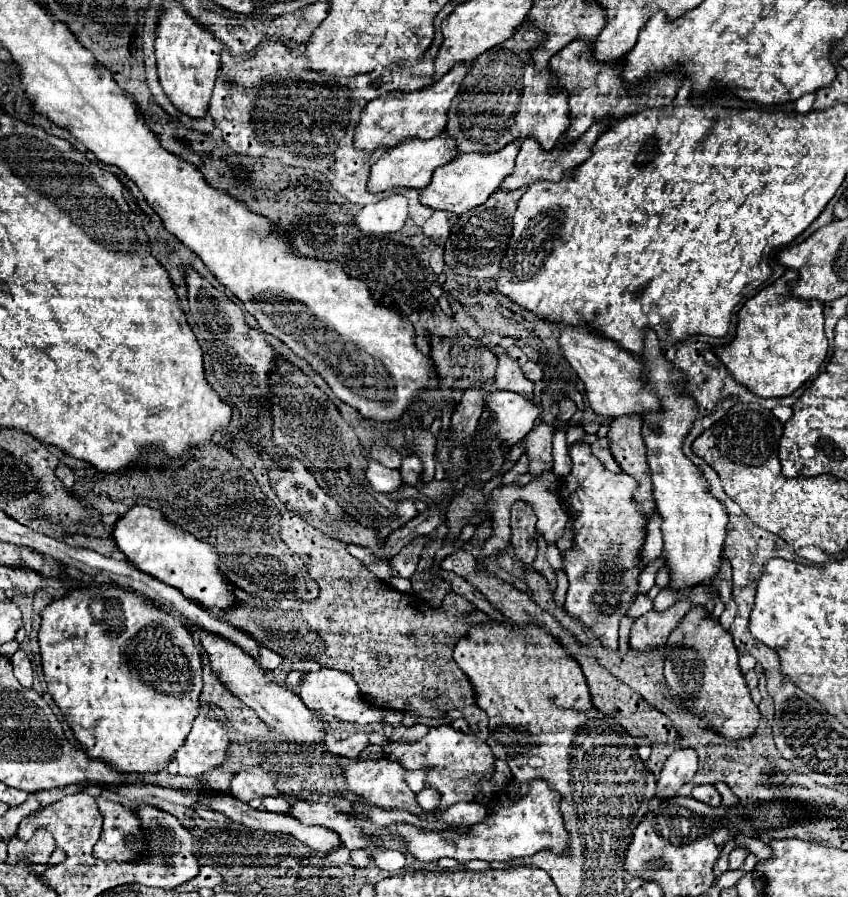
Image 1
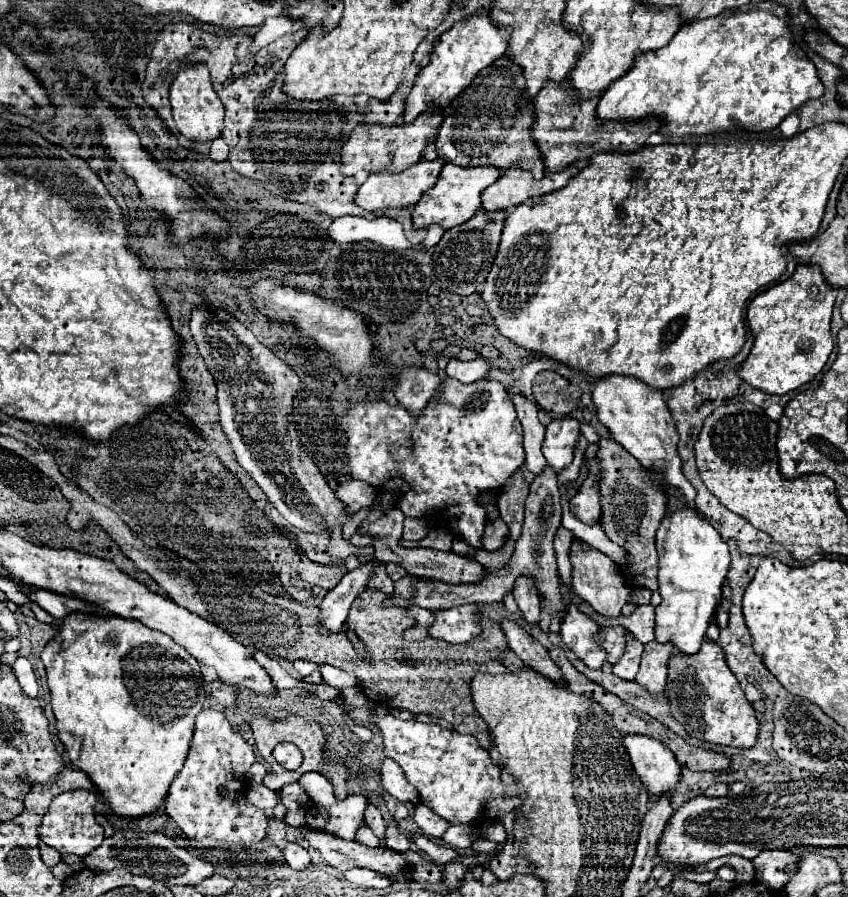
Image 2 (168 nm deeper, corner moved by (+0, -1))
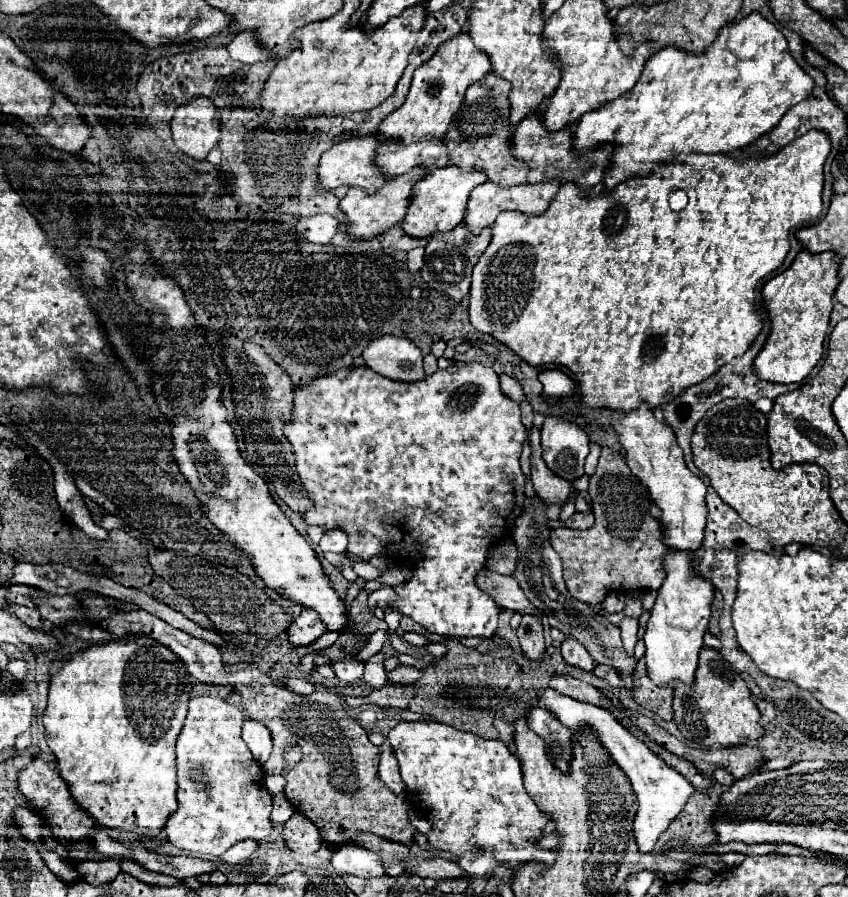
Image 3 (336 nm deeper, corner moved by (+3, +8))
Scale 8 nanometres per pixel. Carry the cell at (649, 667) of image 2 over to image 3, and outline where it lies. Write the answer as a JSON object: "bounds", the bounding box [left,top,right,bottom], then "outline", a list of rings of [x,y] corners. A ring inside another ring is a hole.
{"bounds":[632,659,672,719],"outline":[[[638,659],[636,673],[632,675],[634,689],[632,699],[640,703],[644,709],[658,713],[662,719],[672,719],[672,689],[664,689],[660,685],[652,685],[648,671],[644,669],[644,659]]]}

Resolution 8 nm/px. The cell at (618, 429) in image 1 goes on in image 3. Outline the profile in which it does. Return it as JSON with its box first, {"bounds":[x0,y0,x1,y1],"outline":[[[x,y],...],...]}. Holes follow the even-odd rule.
{"bounds":[550,447,668,605],"outline":[[[602,447],[598,467],[590,475],[588,495],[596,523],[588,531],[552,529],[550,533],[550,543],[564,563],[564,581],[570,595],[588,605],[596,605],[610,591],[660,589],[664,581],[662,557],[668,549],[662,541],[664,529],[660,519],[650,513],[652,501],[648,489],[628,469],[626,459],[618,451]]]}

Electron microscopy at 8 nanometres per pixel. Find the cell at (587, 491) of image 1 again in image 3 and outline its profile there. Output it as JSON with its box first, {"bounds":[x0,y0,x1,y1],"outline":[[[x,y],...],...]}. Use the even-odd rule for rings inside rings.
{"bounds":[560,637,594,671],"outline":[[[566,637],[562,641],[560,649],[562,649],[562,657],[566,663],[576,665],[584,671],[594,669],[594,661],[592,661],[592,657],[588,657],[588,649],[584,649],[584,645],[580,645],[580,641],[572,641],[572,637]]]}

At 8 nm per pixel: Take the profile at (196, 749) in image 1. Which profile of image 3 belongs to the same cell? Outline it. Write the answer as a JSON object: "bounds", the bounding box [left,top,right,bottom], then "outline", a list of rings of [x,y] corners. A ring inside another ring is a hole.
{"bounds":[166,695,272,857],"outline":[[[204,695],[192,697],[182,733],[176,741],[176,765],[178,765],[178,809],[166,821],[166,837],[176,847],[182,847],[198,857],[220,857],[232,845],[244,839],[264,841],[272,833],[270,809],[272,797],[264,785],[260,765],[252,759],[250,749],[240,737],[244,723],[242,709],[226,703],[220,697]]]}

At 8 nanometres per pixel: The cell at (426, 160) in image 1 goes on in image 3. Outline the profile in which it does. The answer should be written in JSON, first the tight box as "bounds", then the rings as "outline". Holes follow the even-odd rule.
{"bounds":[340,165,426,239],"outline":[[[416,165],[416,169],[400,175],[400,177],[392,177],[384,183],[382,189],[378,189],[374,195],[366,195],[364,189],[356,189],[356,187],[348,187],[348,193],[342,197],[340,201],[340,209],[346,213],[348,217],[348,233],[354,239],[370,239],[374,235],[384,233],[386,229],[390,229],[392,225],[398,225],[404,219],[404,213],[408,211],[410,205],[410,197],[412,197],[412,189],[414,185],[426,175],[426,169],[422,165]]]}

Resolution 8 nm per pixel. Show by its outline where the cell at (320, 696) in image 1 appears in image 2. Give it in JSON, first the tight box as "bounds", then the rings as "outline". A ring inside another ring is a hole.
{"bounds":[321,666,357,688],"outline":[[[321,666],[321,674],[323,674],[325,684],[329,684],[333,688],[349,688],[349,686],[357,684],[357,676],[355,674],[339,670],[339,668],[333,668],[333,666]]]}

